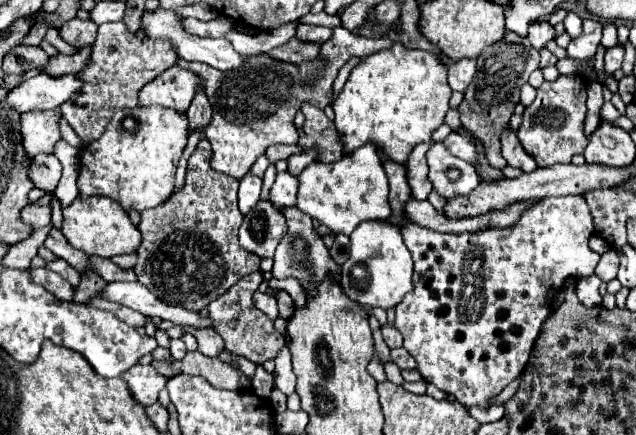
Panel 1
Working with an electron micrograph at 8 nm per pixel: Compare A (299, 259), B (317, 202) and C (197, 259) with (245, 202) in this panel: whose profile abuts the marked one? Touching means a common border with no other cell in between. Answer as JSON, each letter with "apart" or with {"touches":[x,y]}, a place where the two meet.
{"A":"apart","B":"apart","C":{"touches":[236,200]}}

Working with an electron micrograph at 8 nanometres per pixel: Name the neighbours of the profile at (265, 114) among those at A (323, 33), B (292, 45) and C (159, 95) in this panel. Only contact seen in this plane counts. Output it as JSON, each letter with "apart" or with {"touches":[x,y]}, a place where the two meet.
{"A":{"touches":[329,38]},"B":{"touches":[279,60]},"C":{"touches":[198,74]}}

